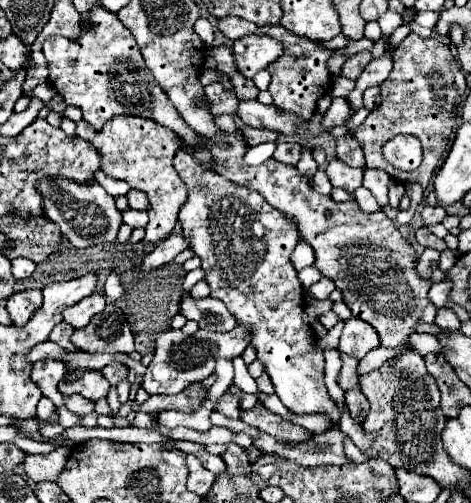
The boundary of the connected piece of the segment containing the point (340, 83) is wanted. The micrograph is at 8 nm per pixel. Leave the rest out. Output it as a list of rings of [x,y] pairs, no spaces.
[[[341,76],[341,78],[337,78],[337,80],[333,82],[329,94],[331,94],[331,96],[341,96],[341,98],[345,98],[353,88],[355,88],[355,82],[353,82],[353,80],[347,80],[347,78]]]

